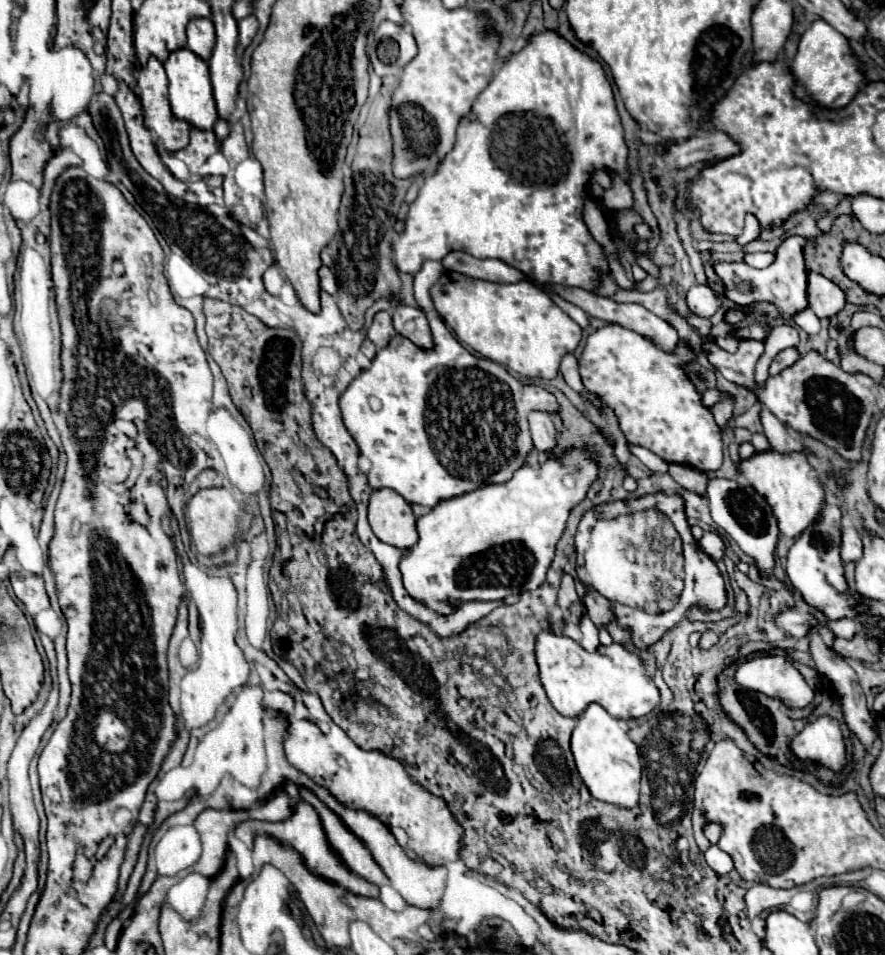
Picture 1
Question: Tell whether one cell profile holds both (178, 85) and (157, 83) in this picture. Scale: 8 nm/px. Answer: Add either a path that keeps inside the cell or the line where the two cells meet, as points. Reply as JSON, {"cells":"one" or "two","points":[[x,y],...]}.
{"cells":"two","points":[[164,64],[168,79],[168,96],[171,111],[175,119],[186,121],[190,128]]}

